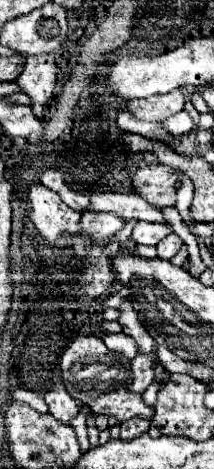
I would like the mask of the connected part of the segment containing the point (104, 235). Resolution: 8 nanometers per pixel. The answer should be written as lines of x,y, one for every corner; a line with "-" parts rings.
83,213
79,225
81,225
79,237
103,243
103,241
109,241
115,233
123,229
125,219
107,215
107,213

